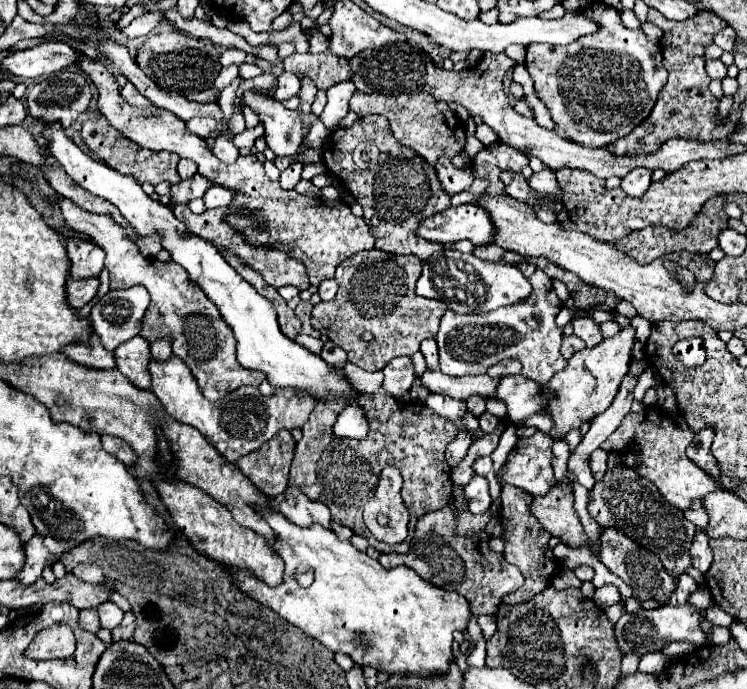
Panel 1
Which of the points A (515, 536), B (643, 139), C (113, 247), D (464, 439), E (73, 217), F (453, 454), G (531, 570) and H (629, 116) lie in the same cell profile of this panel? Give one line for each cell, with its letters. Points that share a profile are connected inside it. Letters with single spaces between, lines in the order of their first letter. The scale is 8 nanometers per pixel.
A G
B
C E
D F
H

